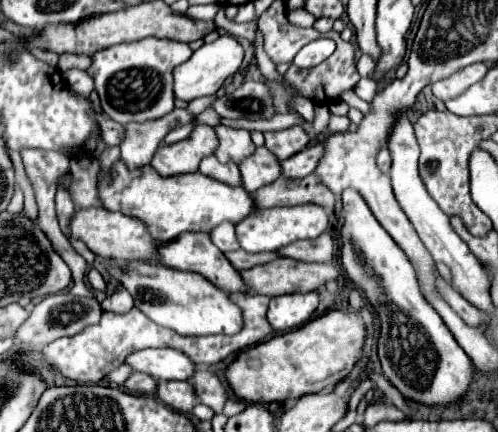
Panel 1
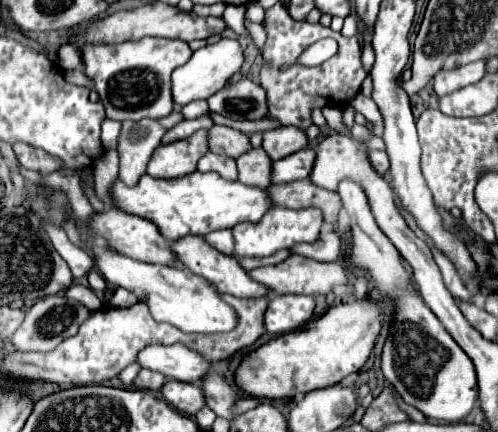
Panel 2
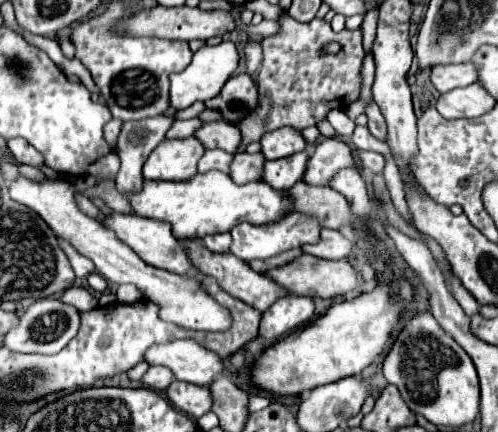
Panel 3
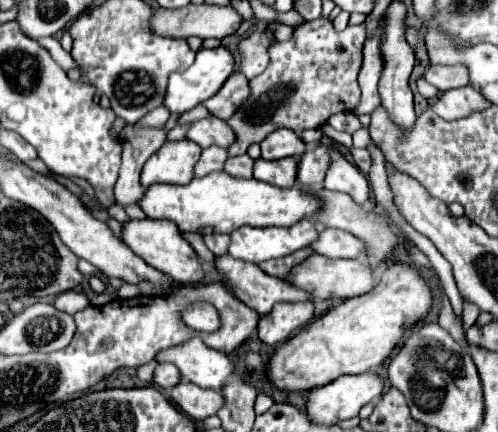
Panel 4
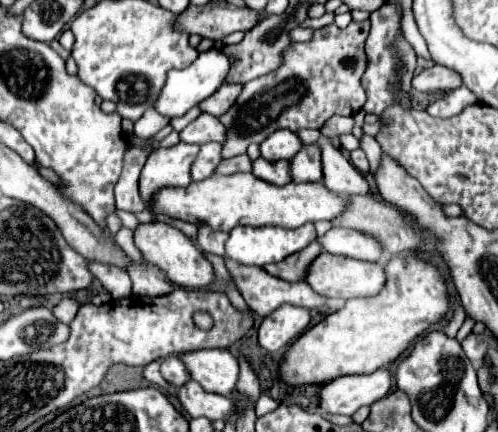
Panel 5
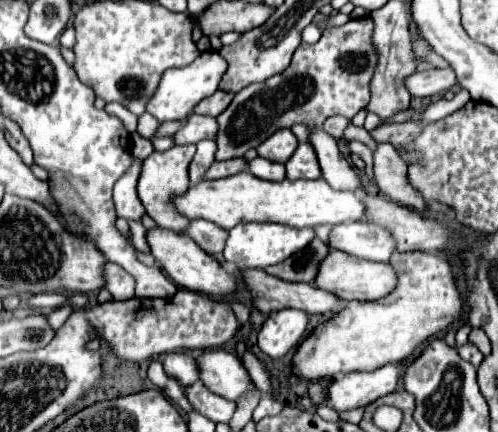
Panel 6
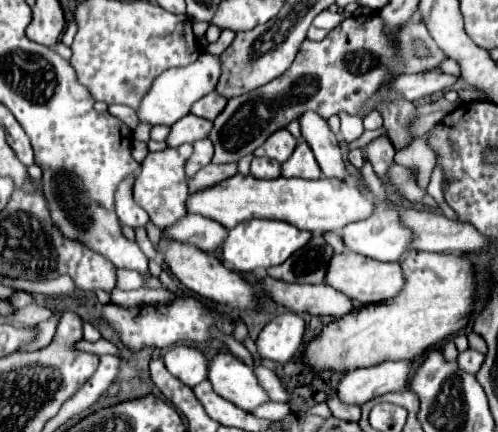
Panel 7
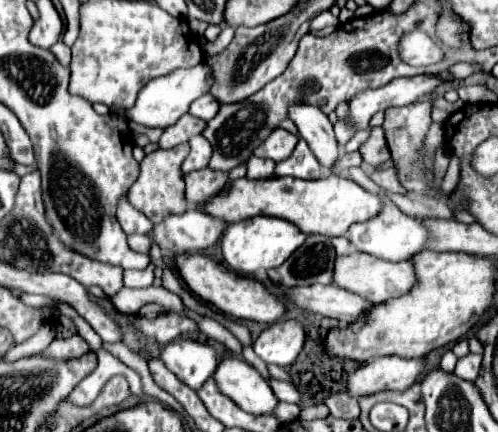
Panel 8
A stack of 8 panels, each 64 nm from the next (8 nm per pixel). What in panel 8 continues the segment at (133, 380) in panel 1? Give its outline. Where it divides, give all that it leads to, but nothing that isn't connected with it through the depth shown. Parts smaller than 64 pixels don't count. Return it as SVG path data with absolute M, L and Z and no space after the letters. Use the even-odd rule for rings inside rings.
M180 336L172 344L166 344L160 358L164 360L166 368L176 374L178 380L194 390L198 390L204 380L212 376L218 364L216 350L212 346L194 342L186 336Z

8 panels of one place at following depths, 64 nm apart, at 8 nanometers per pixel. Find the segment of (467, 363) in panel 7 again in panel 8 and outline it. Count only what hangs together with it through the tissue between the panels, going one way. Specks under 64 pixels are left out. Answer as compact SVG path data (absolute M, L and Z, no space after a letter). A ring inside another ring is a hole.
M466 354L462 358L458 358L456 364L456 376L464 378L464 380L476 380L482 364L482 355L480 354Z

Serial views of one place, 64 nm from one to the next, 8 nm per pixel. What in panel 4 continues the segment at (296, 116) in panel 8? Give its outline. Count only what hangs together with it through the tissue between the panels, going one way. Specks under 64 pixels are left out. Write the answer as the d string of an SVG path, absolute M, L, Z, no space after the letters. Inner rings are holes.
M336 158L332 160L326 180L324 180L326 190L336 190L336 192L346 192L352 196L356 204L366 204L370 198L370 186L366 176L352 166L346 158Z

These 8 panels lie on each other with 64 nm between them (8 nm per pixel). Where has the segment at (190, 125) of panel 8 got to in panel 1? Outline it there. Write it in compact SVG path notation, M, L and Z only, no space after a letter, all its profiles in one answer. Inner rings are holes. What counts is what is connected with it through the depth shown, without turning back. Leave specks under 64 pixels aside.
M218 126L216 134L220 138L220 146L216 150L216 158L220 162L240 164L244 158L248 158L256 150L254 142L250 140L250 132L248 130Z

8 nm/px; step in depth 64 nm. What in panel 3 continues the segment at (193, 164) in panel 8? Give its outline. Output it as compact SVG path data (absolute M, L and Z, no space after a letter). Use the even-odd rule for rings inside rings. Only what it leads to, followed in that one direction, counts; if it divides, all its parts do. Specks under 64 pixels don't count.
M206 150L204 156L198 162L198 172L208 172L208 170L220 170L224 174L230 174L230 162L232 154L222 152L222 150Z

